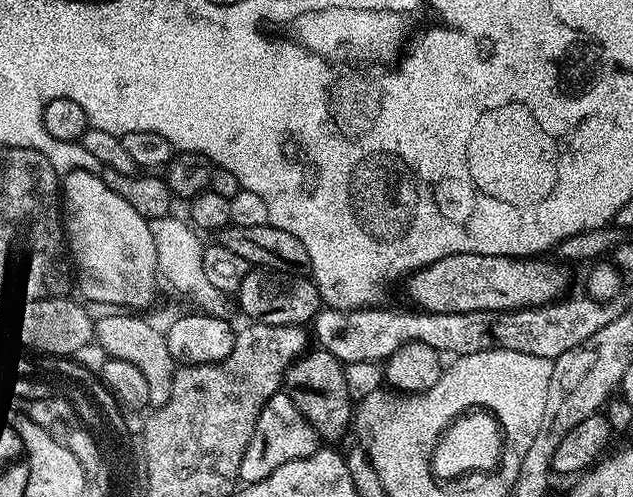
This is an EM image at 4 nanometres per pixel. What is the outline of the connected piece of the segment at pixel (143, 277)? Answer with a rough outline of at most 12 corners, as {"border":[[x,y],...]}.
{"border":[[103,175],[62,180],[85,301],[144,310],[158,271],[149,221]]}

